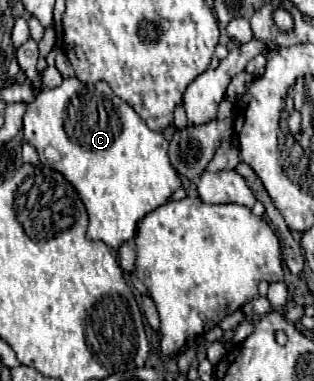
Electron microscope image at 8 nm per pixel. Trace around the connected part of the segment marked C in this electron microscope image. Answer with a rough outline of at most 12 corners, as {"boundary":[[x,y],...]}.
{"boundary":[[63,79],[25,141],[89,213],[133,241],[181,187],[167,139],[105,85]]}

